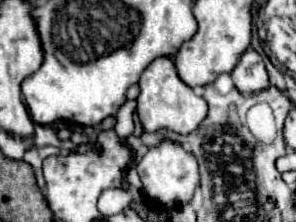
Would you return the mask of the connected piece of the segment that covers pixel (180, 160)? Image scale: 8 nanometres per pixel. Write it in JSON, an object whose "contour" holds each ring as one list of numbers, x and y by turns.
{"contour":[[162,140,158,146,150,148,150,152,144,154,144,158,138,162,136,172,142,180,146,196,162,206,180,206,192,200,194,190,198,186,198,160,192,152,186,152,178,142]]}

